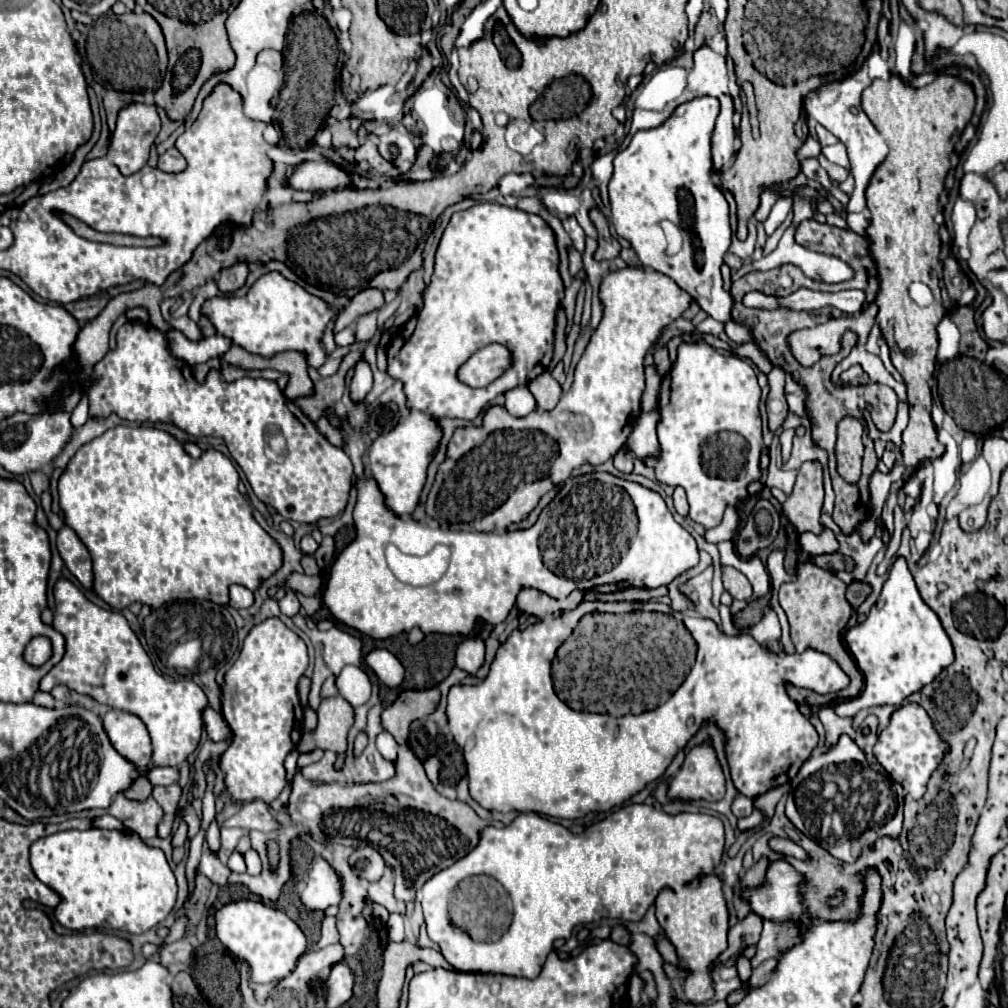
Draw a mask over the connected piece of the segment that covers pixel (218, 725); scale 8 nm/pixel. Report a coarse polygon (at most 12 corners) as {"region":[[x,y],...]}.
{"region":[[206,706],[202,722],[212,742],[228,740],[230,728],[220,712]]}

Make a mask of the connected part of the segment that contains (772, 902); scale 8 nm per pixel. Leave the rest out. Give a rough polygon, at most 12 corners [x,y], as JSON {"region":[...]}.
{"region":[[774,862],[756,890],[744,890],[762,918],[798,918],[796,870]]}

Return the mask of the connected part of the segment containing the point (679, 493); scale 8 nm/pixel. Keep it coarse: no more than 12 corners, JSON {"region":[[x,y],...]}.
{"region":[[682,486],[674,488],[676,512],[680,516],[688,514],[688,502]]}

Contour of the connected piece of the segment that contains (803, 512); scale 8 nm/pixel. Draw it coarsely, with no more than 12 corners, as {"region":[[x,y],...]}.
{"region":[[804,462],[782,504],[798,530],[820,534],[822,468]]}

